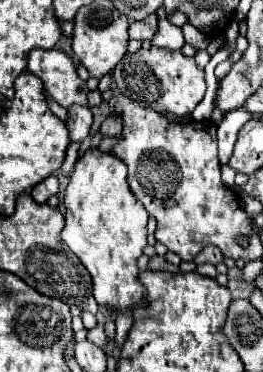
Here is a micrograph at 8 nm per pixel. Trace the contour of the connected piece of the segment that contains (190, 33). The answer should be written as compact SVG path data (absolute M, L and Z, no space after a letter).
M185 23L185 25L181 27L181 31L183 31L185 41L187 41L189 45L193 45L195 49L205 49L205 47L209 45L209 37L205 37L205 35L203 35L201 31L197 31L193 25Z

